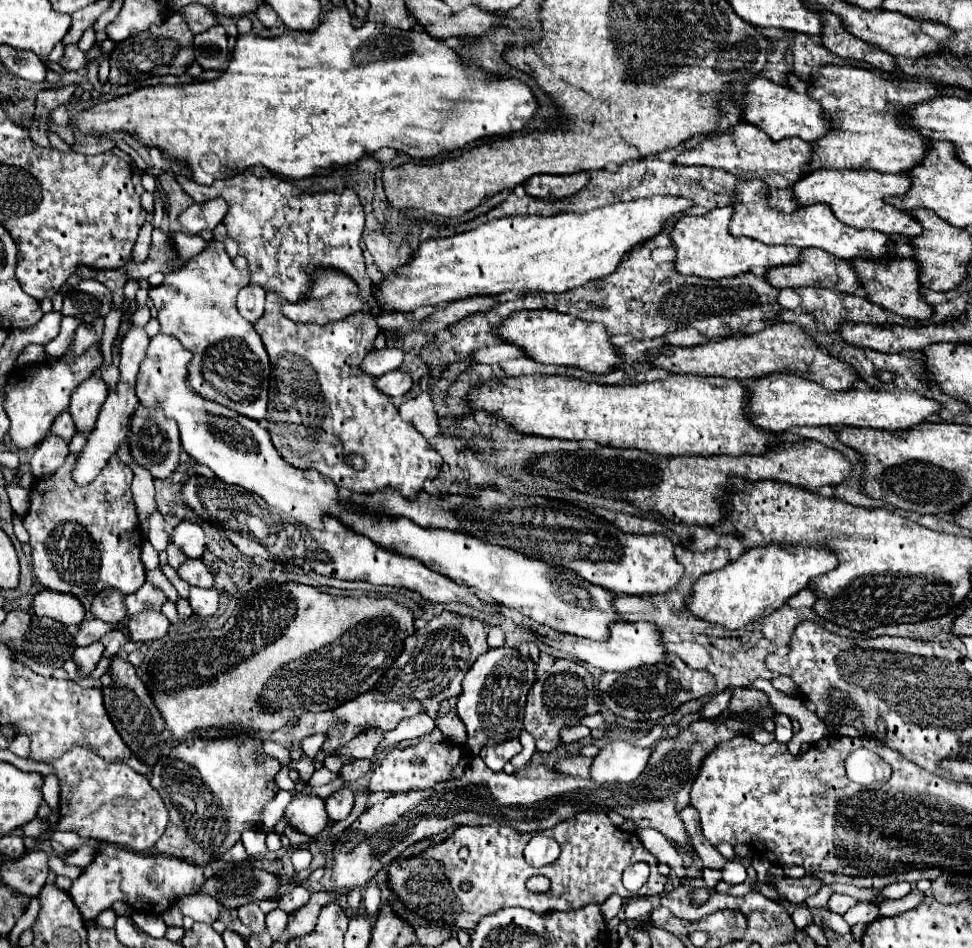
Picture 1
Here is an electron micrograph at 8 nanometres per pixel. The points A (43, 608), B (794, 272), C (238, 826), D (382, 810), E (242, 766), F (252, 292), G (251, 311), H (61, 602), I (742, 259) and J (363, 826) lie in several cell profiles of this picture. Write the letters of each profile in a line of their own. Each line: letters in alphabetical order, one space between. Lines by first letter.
A H
B
C E
D J
F G
I

